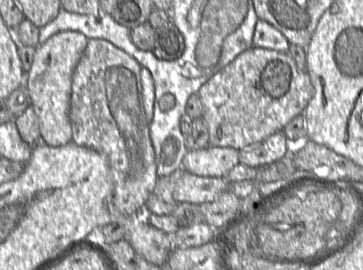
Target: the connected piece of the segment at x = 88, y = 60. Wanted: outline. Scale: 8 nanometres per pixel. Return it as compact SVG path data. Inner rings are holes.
M89 39L71 85L72 141L106 157L114 182L113 204L125 215L145 207L158 180L150 123L143 103L141 68L136 59L109 41Z

